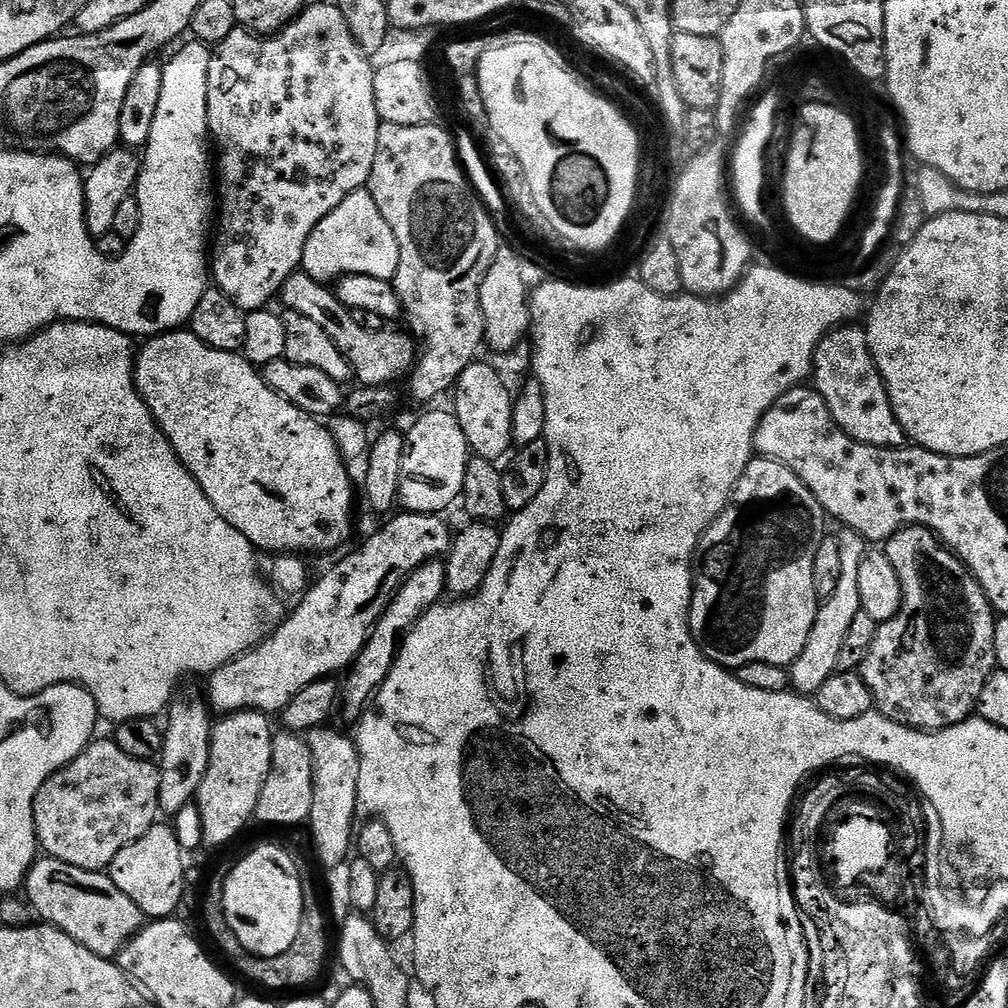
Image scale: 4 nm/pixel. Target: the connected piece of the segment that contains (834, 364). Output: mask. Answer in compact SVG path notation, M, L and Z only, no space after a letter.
M856 327L834 328L822 338L812 363L811 383L822 394L834 422L854 442L875 448L905 447L906 433L894 414L884 379L870 354L867 331Z

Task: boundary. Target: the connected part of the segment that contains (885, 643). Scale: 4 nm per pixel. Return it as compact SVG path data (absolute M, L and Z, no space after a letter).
M909 526L898 530L886 541L882 551L886 554L886 558L890 558L890 566L894 566L894 571L898 574L898 582L902 586L904 603L901 604L898 614L894 614L892 620L887 620L885 624L877 627L874 634L874 642L870 645L870 650L866 650L866 658L860 663L858 669L861 678L866 682L866 686L870 686L870 694L872 695L872 703L875 711L879 712L881 716L885 716L888 720L904 724L907 728L917 728L919 732L940 732L943 728L961 724L962 721L969 719L975 713L976 703L982 694L982 686L988 681L988 677L992 675L994 669L997 667L997 613L986 598L986 594L982 590L980 583L972 577L971 570L949 548L945 548L944 543L929 528Z

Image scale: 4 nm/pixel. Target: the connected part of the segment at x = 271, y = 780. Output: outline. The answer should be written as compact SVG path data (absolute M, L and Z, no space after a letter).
M280 730L272 738L272 765L266 778L266 786L262 786L262 794L258 798L255 819L264 824L301 824L310 814L310 806L314 798L314 766L307 739L303 735L287 730Z

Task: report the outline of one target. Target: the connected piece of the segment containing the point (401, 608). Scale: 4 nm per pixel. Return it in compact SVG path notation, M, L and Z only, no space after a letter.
M443 559L419 564L404 579L404 584L396 592L396 597L389 602L382 618L378 618L376 625L372 627L366 646L360 651L358 658L351 668L347 669L346 675L343 677L345 680L342 680L342 712L344 708L346 719L356 722L364 715L366 709L373 703L376 693L386 682L405 636L435 604L441 603L443 596L440 595L445 595L445 592L446 570Z

